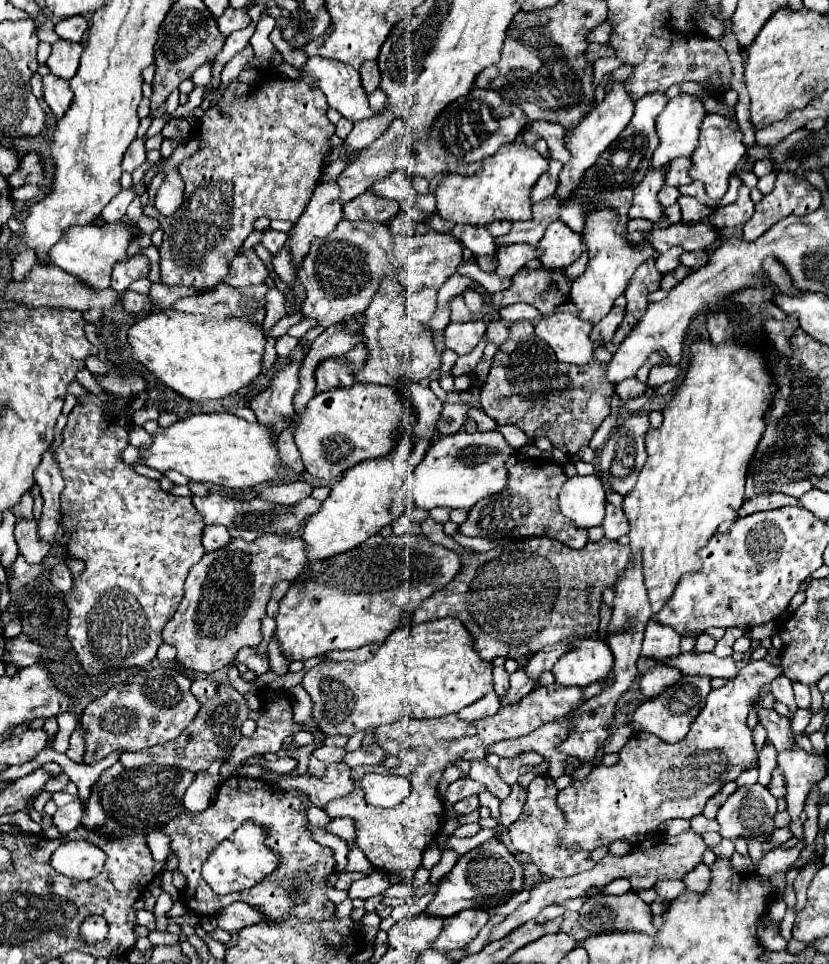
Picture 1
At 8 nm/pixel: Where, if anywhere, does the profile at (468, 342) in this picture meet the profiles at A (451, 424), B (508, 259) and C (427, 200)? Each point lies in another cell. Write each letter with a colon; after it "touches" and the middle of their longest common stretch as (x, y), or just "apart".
A: apart
B: apart
C: apart

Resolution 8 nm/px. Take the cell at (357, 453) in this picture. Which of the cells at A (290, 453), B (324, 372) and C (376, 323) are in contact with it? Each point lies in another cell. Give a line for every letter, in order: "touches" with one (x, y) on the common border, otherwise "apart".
A: touches (297, 448)
B: touches (336, 387)
C: touches (379, 384)

